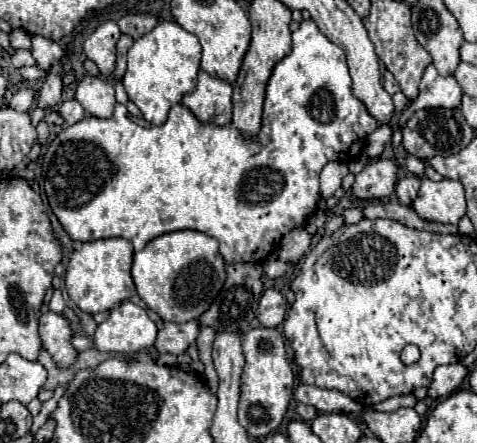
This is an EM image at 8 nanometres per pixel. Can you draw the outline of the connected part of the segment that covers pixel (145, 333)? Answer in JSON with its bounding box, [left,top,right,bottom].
[93,301,157,355]

